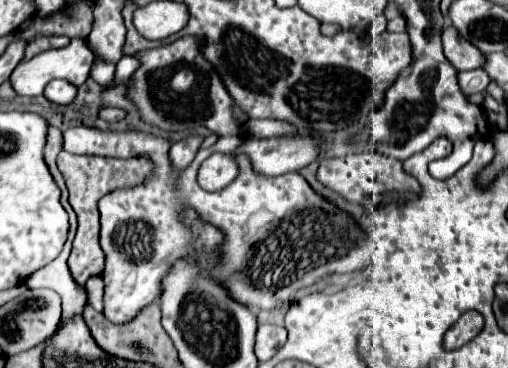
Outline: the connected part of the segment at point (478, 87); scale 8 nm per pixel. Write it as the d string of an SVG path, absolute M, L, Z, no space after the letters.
M473 69L473 71L463 71L459 73L459 85L465 95L481 93L489 85L489 75L485 75L483 69Z

